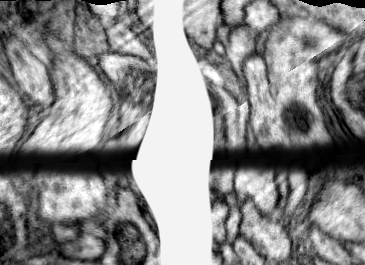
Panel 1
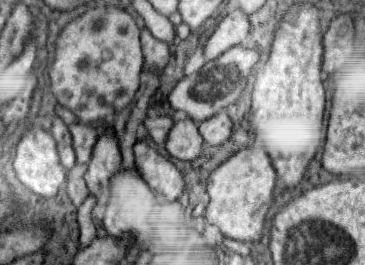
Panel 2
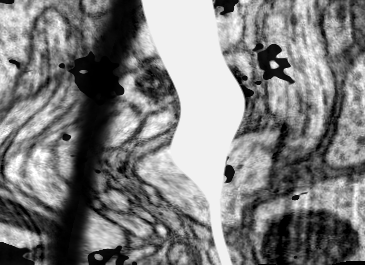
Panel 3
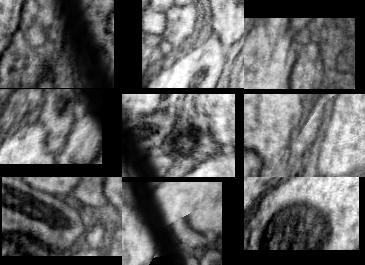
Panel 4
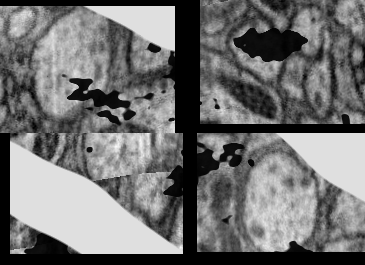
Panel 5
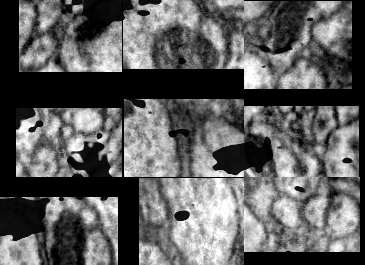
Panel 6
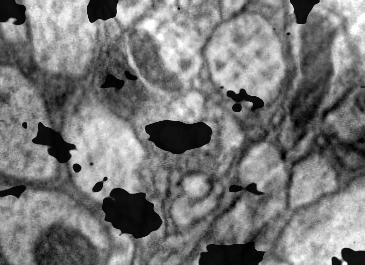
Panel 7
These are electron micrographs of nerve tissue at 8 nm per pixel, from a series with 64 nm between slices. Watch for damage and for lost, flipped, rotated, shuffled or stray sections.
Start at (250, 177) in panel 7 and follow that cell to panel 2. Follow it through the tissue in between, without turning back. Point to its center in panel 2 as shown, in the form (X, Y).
(84, 137)

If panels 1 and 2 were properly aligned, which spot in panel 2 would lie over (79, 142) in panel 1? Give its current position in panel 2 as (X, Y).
(267, 116)

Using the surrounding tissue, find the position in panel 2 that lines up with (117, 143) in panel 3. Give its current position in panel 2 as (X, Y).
(188, 151)

